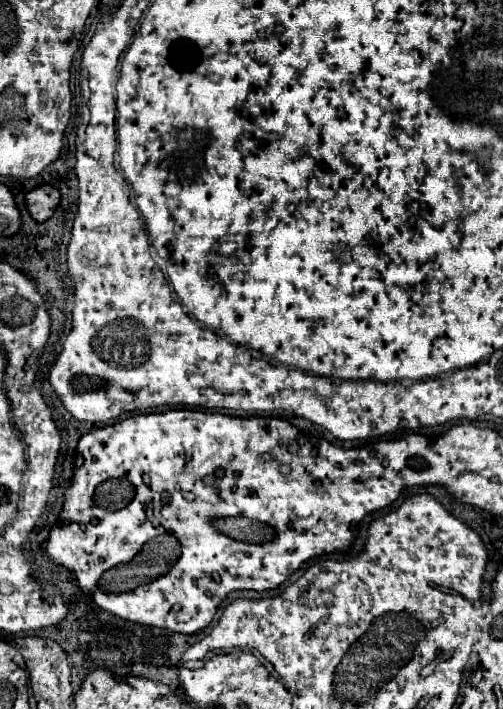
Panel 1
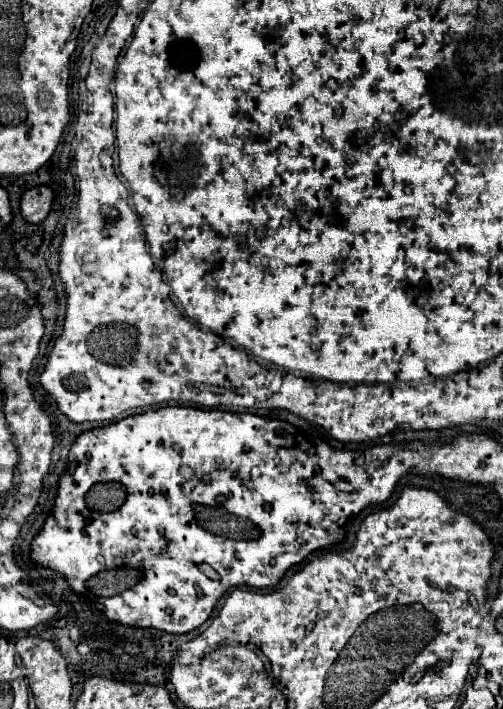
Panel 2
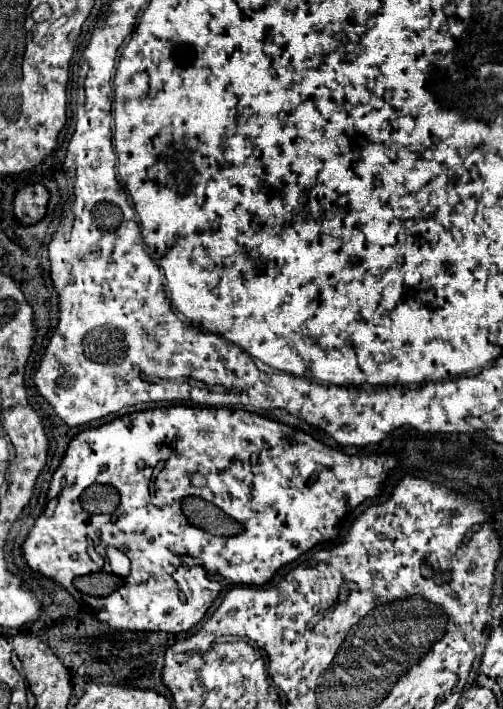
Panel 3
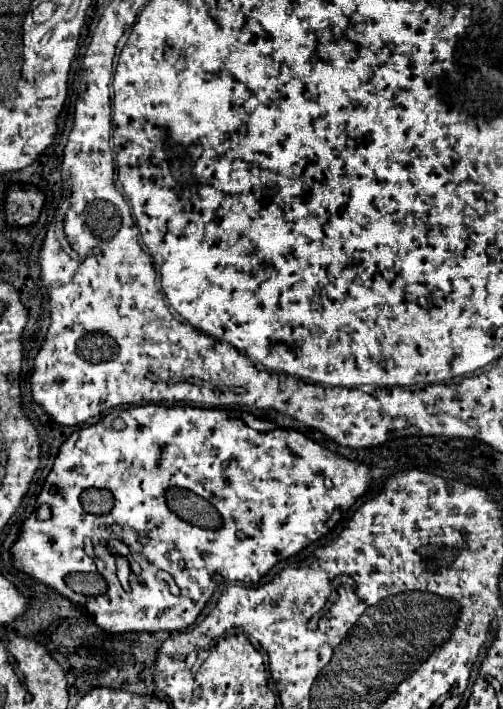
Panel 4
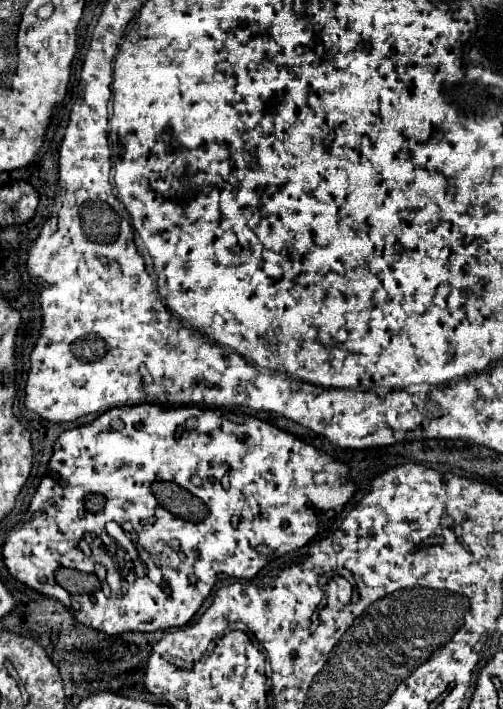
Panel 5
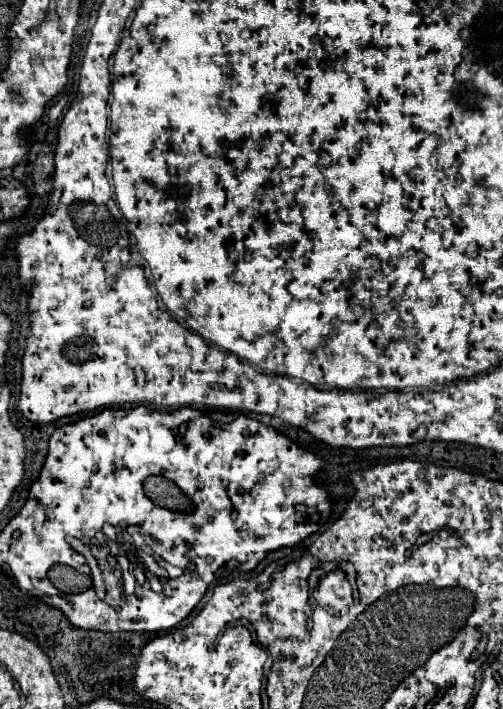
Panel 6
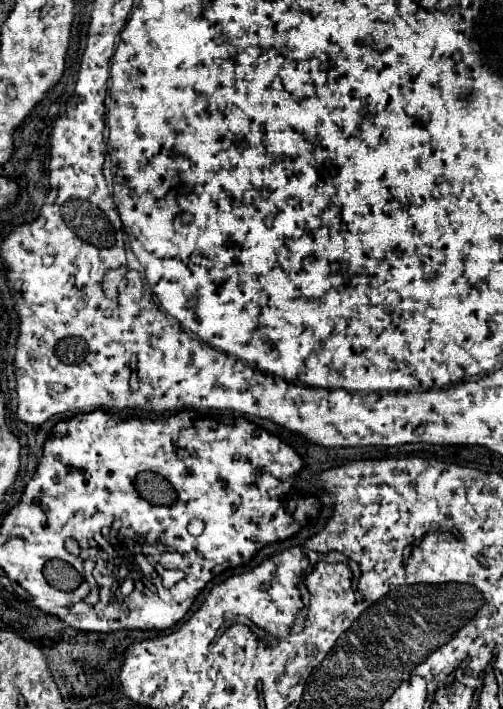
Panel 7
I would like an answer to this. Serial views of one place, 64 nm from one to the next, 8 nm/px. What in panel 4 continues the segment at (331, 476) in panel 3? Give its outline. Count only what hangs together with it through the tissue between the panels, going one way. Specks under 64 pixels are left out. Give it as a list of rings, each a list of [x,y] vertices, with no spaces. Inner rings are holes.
[[[146,404],[146,406],[136,406],[136,408],[128,408],[128,410],[114,410],[112,414],[108,414],[106,418],[102,418],[98,424],[92,424],[92,426],[86,426],[86,428],[80,428],[76,430],[60,448],[60,454],[56,456],[56,462],[54,462],[54,468],[52,472],[48,474],[46,478],[46,484],[42,488],[42,494],[38,496],[38,504],[48,504],[52,508],[52,518],[50,520],[36,520],[36,518],[30,518],[24,522],[22,526],[22,532],[20,532],[20,538],[18,542],[12,546],[12,554],[14,554],[14,566],[22,572],[26,572],[28,576],[44,582],[46,586],[54,588],[56,592],[60,592],[62,596],[70,598],[72,602],[84,606],[88,610],[88,614],[94,616],[94,622],[96,626],[108,630],[108,632],[158,632],[158,630],[168,630],[168,632],[174,632],[174,630],[184,630],[188,628],[190,624],[196,622],[196,618],[200,616],[200,612],[204,610],[204,606],[208,604],[208,600],[212,598],[214,590],[216,590],[216,574],[222,576],[226,582],[244,582],[244,584],[256,584],[276,562],[280,560],[286,560],[294,554],[298,554],[302,548],[306,548],[308,544],[320,540],[322,536],[330,534],[330,528],[326,526],[328,518],[332,516],[332,512],[336,508],[342,508],[342,506],[352,506],[360,496],[364,496],[366,492],[370,492],[370,482],[372,482],[372,476],[370,476],[370,466],[364,464],[364,462],[358,462],[358,460],[348,460],[344,456],[338,456],[338,454],[332,454],[324,448],[320,448],[320,444],[316,444],[314,440],[310,440],[308,436],[304,436],[302,432],[298,430],[288,430],[288,428],[278,428],[276,424],[272,422],[266,422],[266,420],[260,420],[256,418],[254,414],[250,412],[230,412],[230,410],[206,410],[206,408],[192,408],[192,406],[164,406],[158,404]],[[86,488],[106,488],[114,494],[114,508],[108,512],[108,514],[102,514],[102,516],[96,516],[96,514],[88,514],[82,504],[80,504],[80,494],[86,490]],[[172,488],[182,488],[182,490],[190,490],[198,496],[202,496],[204,500],[208,500],[216,510],[214,510],[214,522],[200,522],[198,526],[192,526],[184,520],[180,520],[170,508],[168,508],[168,492]],[[112,524],[118,524],[124,534],[122,536],[114,536],[122,542],[128,544],[130,552],[136,554],[136,562],[140,564],[148,564],[148,566],[142,566],[142,572],[140,574],[132,574],[130,576],[130,586],[132,590],[130,592],[108,592],[108,594],[102,594],[102,596],[82,596],[82,594],[72,594],[72,590],[66,586],[64,578],[66,574],[70,572],[96,572],[96,564],[90,556],[86,556],[84,552],[84,538],[90,536],[92,540],[94,538],[102,538],[102,540],[110,540],[112,538],[112,532],[110,532],[110,526]],[[130,530],[136,532],[136,538],[130,538]],[[158,570],[166,570],[172,574],[174,582],[178,584],[180,588],[180,598],[176,598],[174,594],[170,594],[168,590],[168,584],[164,580],[158,580]]]

